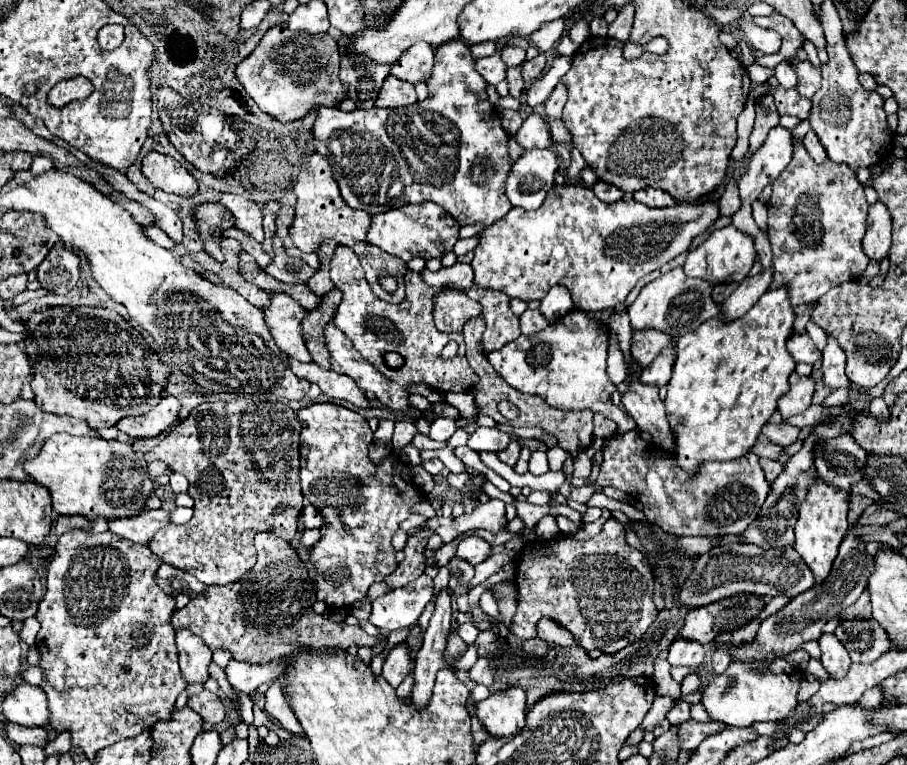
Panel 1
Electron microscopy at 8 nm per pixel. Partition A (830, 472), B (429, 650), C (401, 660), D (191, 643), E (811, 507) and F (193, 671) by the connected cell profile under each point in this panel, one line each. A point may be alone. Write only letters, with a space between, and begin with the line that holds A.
A
B
C
D F
E

